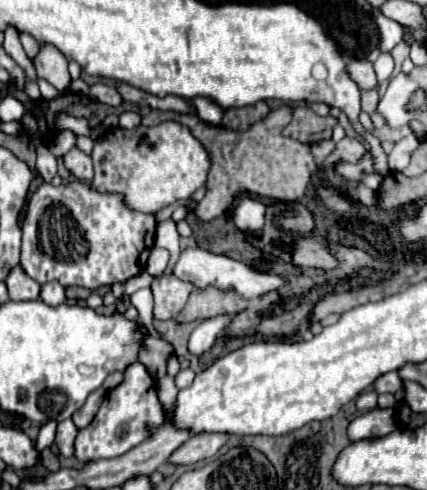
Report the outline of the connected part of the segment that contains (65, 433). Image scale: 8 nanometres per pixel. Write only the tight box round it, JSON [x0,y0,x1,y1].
[57,419,77,455]

